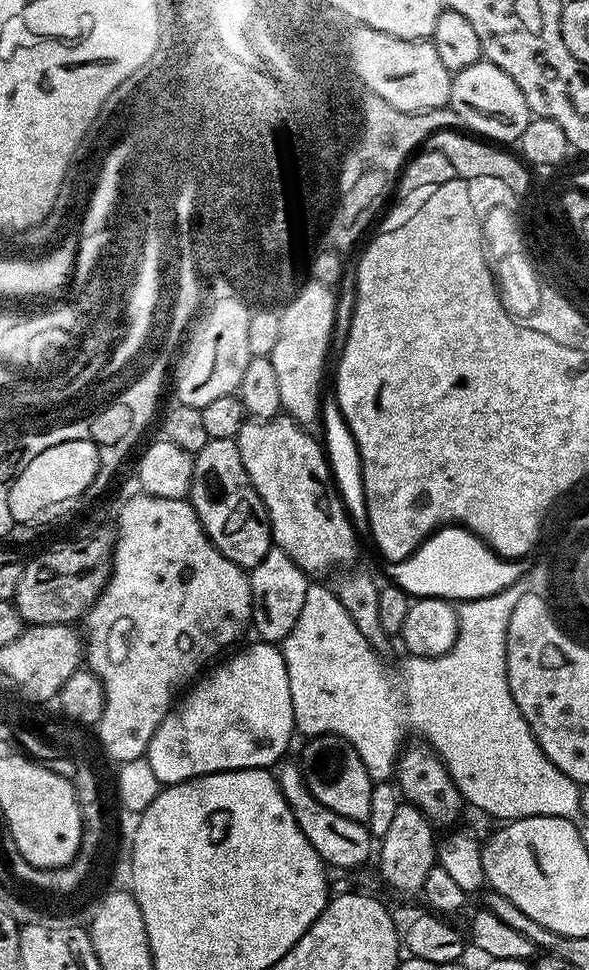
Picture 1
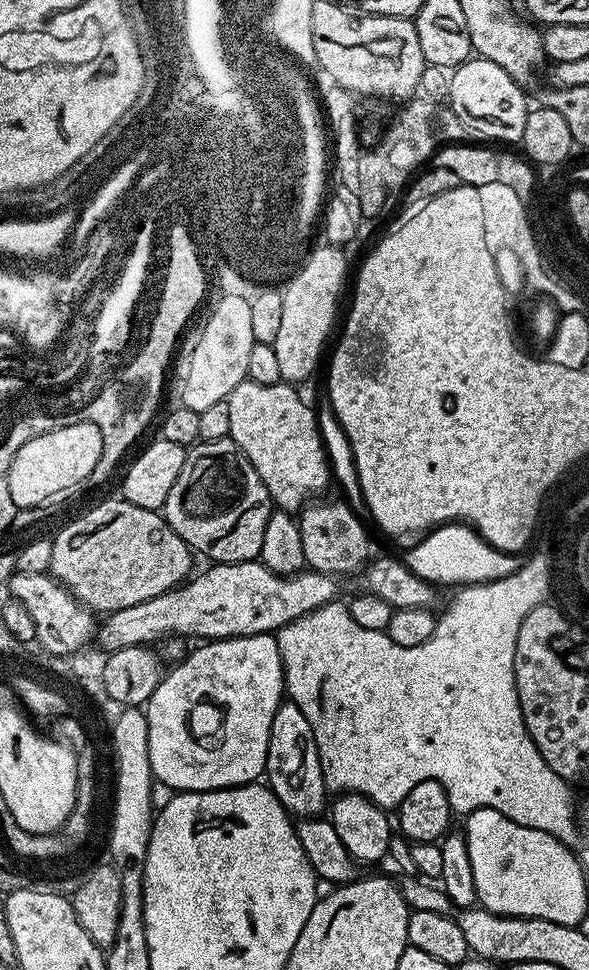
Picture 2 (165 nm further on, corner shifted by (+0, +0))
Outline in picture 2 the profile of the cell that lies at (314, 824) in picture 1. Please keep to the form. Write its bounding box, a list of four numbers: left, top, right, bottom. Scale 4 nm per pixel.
[264,702,326,818]

